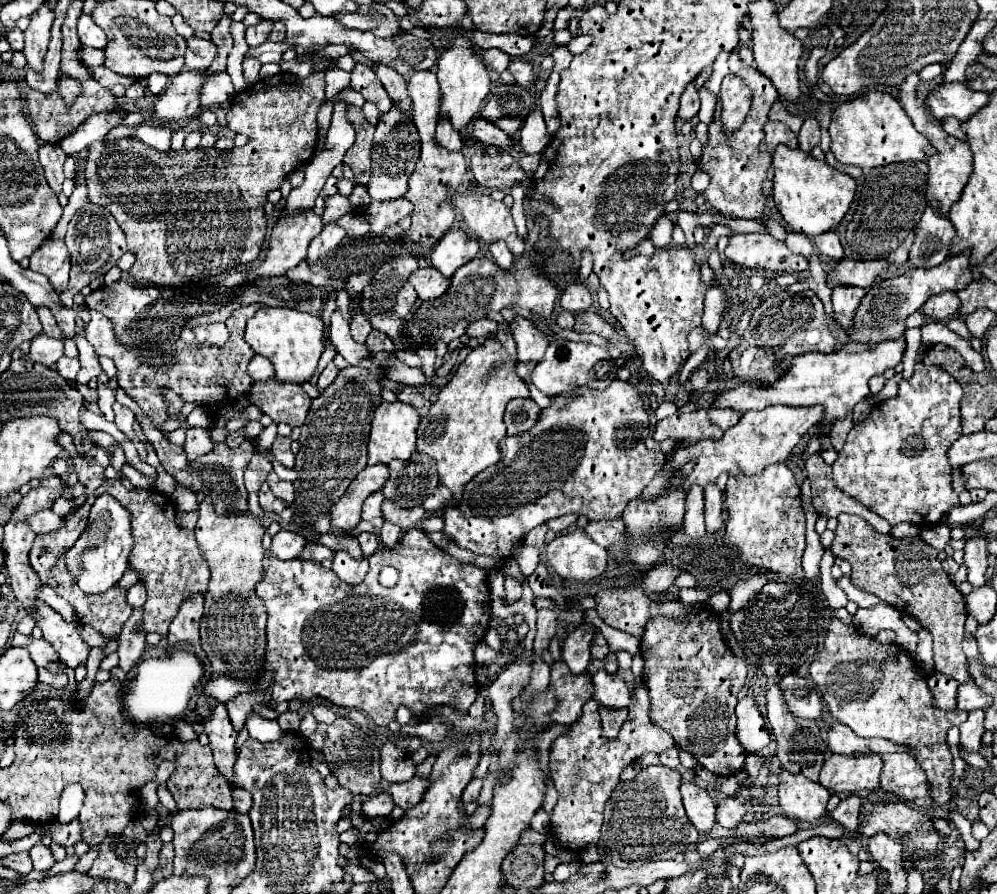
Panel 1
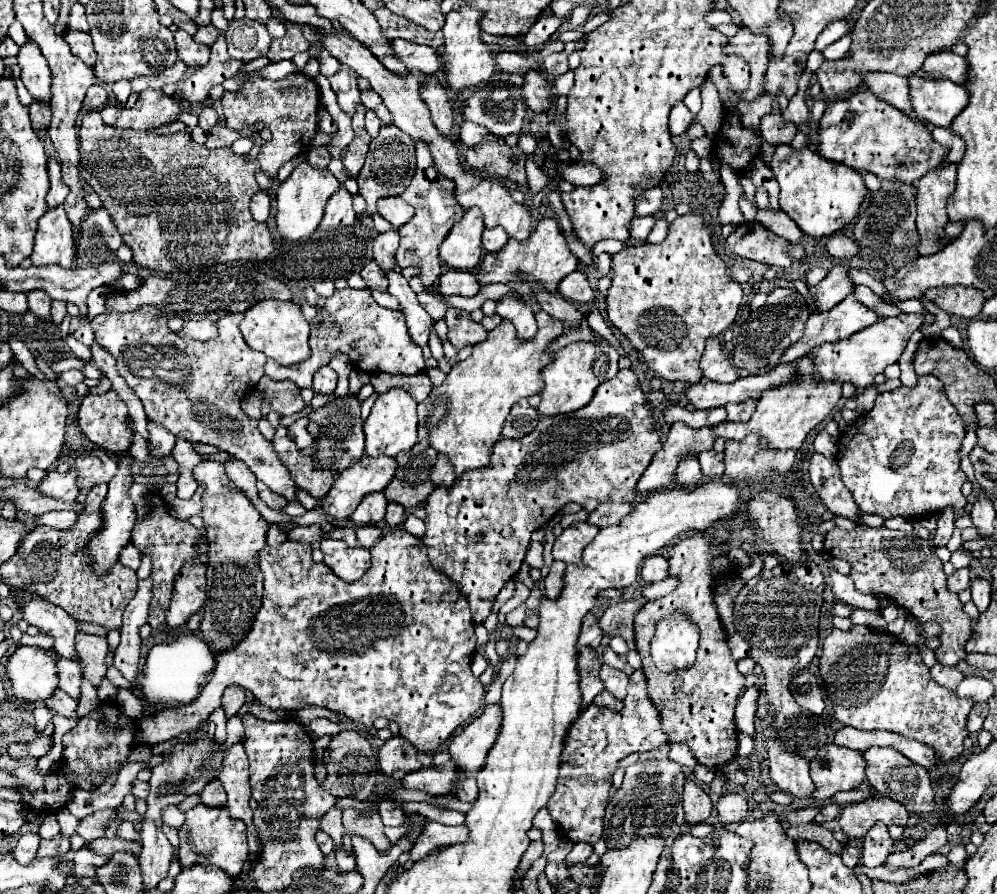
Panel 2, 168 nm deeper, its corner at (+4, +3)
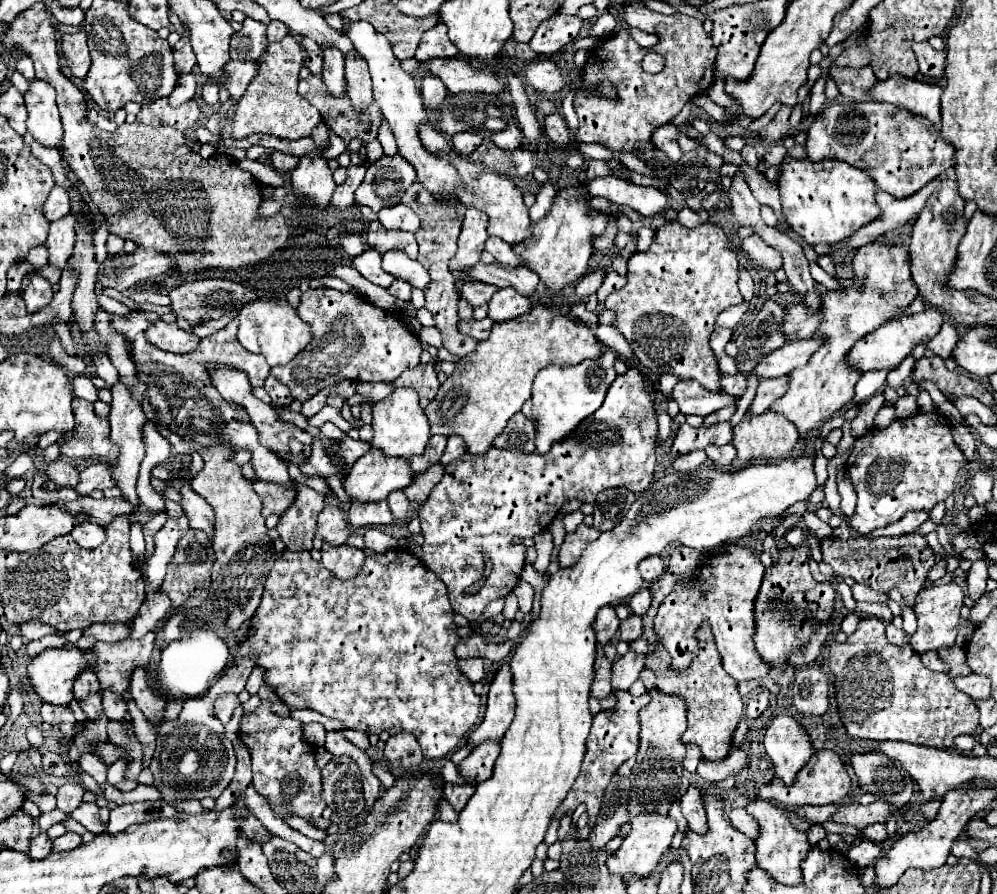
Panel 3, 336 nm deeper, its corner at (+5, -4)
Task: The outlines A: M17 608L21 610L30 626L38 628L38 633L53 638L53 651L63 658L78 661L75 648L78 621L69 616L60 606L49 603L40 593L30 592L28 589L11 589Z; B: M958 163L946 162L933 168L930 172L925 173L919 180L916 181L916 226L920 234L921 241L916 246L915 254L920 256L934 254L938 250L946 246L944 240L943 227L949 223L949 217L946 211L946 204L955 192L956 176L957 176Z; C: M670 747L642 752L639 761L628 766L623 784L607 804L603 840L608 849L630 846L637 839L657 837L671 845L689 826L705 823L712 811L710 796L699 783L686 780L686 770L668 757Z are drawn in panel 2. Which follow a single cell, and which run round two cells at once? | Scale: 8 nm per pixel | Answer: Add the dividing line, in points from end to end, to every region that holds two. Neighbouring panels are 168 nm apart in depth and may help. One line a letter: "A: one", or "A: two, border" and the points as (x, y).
A: one
B: one
C: two, border (686, 780), (681, 789), (681, 807), (684, 819), (689, 825)

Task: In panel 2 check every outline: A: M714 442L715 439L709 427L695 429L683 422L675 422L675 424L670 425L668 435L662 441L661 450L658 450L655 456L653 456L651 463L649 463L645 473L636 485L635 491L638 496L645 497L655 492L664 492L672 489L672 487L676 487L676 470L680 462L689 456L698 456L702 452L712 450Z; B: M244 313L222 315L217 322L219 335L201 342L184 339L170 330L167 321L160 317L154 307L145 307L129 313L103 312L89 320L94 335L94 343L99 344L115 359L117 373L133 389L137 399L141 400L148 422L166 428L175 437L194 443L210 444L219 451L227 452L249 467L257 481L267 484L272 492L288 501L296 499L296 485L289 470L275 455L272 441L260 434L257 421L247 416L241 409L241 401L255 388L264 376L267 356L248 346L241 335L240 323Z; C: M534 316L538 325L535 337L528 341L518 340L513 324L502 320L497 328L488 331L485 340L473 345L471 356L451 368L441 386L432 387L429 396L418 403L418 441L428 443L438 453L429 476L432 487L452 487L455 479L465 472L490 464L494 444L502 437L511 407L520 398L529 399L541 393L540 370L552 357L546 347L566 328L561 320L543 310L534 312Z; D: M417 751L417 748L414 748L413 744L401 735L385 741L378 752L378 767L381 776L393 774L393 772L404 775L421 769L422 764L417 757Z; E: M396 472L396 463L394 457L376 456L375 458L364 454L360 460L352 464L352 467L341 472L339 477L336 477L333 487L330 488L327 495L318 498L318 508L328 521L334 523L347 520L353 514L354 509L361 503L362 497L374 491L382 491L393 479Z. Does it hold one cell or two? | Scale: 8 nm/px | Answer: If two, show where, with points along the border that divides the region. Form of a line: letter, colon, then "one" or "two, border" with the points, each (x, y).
A: one
B: one
C: two, border (438, 454), (441, 453), (452, 465), (453, 474), (456, 477)
D: one
E: one

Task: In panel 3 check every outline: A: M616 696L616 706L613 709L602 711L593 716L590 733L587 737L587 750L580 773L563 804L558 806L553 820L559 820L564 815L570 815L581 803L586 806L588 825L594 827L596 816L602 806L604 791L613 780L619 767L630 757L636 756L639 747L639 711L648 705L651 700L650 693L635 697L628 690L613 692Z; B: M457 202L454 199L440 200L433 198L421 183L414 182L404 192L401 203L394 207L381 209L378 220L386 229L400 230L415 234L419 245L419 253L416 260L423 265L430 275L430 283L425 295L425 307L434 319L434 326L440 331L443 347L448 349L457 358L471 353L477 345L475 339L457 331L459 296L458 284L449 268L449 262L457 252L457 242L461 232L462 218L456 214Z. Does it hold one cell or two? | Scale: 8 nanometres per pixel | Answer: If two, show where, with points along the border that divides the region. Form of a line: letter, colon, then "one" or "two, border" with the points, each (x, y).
A: one
B: two, border (401, 202), (419, 219), (419, 227), (414, 233)

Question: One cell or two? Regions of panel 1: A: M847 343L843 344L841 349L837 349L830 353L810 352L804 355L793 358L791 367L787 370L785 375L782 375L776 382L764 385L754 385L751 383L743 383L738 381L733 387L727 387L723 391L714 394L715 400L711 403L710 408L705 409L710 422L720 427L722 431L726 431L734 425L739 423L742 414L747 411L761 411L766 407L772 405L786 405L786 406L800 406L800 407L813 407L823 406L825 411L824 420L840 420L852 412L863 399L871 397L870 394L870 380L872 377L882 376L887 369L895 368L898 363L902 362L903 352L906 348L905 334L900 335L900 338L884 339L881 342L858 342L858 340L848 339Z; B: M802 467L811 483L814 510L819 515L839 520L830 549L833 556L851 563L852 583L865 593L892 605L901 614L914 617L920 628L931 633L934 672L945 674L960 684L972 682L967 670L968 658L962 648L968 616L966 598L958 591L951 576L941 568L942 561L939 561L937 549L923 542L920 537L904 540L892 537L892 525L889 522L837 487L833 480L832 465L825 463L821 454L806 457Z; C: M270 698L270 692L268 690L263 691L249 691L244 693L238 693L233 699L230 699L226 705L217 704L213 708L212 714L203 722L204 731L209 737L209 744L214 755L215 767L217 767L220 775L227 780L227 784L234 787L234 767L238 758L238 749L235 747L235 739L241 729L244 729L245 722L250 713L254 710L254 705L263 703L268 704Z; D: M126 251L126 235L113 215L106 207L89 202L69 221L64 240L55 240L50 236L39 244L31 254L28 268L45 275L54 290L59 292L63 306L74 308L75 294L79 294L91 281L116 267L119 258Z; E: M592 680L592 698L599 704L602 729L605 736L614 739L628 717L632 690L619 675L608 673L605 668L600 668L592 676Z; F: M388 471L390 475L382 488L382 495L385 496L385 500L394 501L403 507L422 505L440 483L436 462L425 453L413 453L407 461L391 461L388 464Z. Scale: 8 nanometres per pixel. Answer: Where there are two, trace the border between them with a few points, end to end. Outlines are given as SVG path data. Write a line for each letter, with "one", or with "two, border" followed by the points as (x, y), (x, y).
A: two, border (710, 407), (732, 408), (741, 414)
B: two, border (836, 517), (842, 512), (856, 514), (874, 530), (889, 534)
C: two, border (226, 705), (225, 708), (229, 722), (238, 731)
D: two, border (64, 240), (63, 242), (70, 258), (69, 278), (66, 287), (59, 292)
E: two, border (599, 705), (613, 708), (624, 706), (627, 708)
F: one

